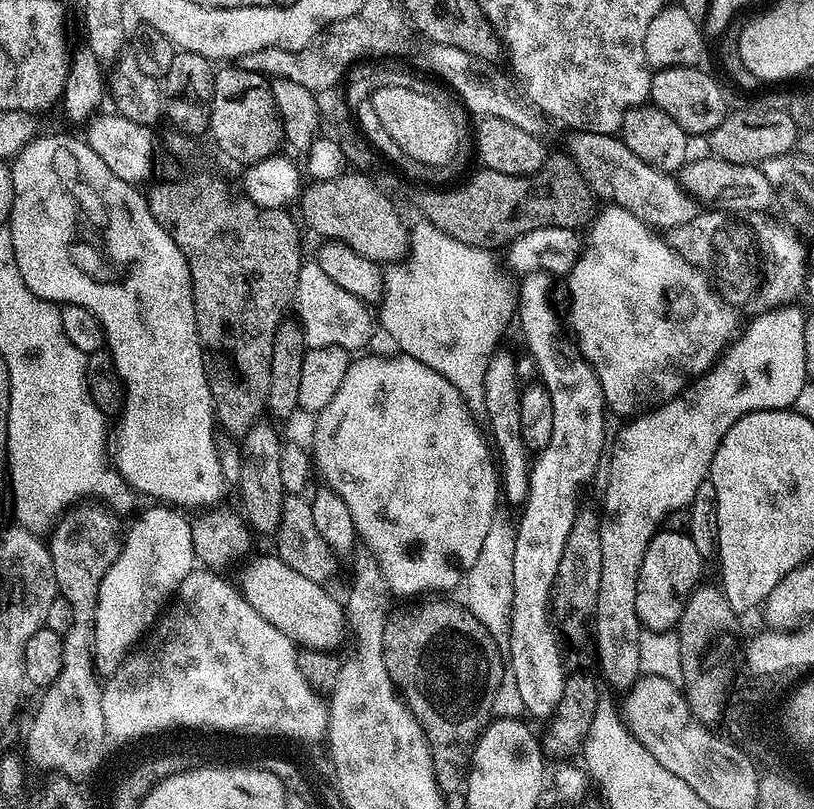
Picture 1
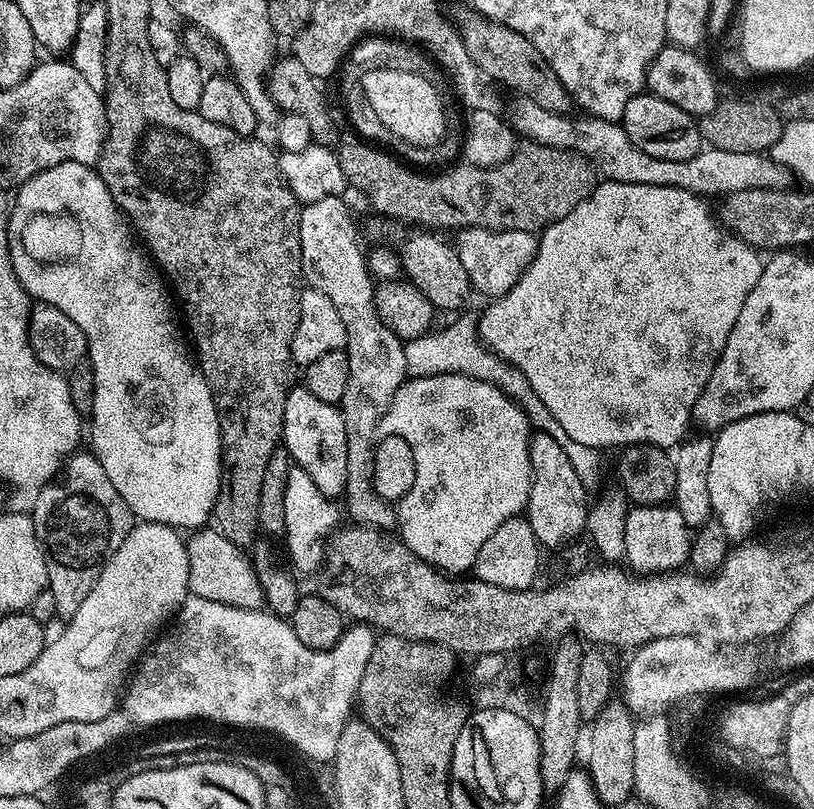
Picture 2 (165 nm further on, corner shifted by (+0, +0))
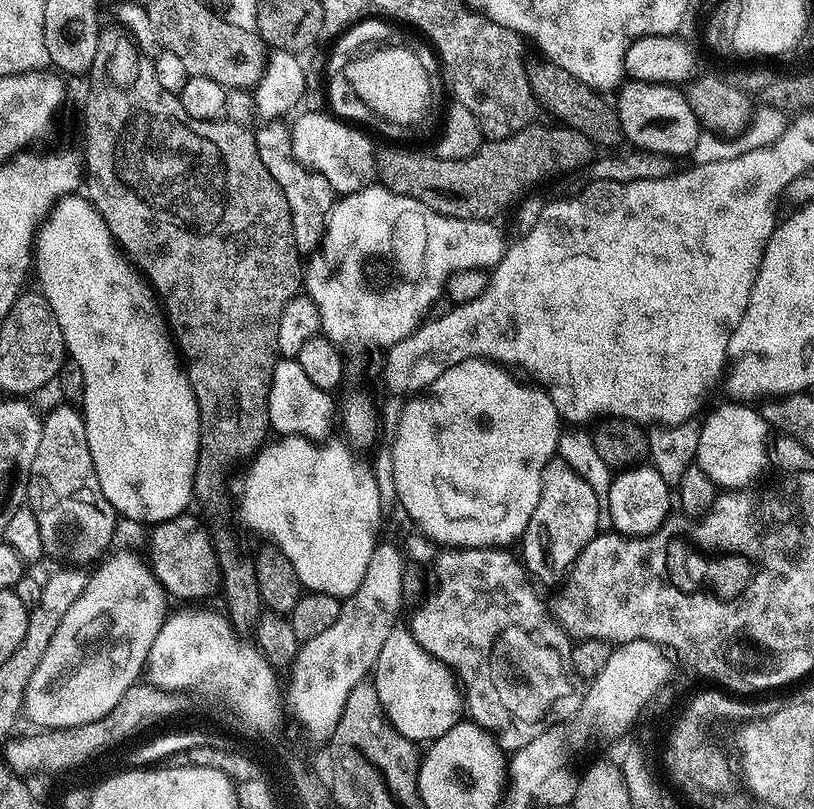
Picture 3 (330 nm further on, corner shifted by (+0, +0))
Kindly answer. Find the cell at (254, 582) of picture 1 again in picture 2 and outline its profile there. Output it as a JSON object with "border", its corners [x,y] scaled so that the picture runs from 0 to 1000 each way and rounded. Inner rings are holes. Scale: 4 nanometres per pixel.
{"border":[[[260,650],[237,656],[230,664],[229,671],[233,695],[231,729],[235,735],[258,739],[258,744],[273,744],[278,749],[317,753],[326,750],[323,727],[318,722],[317,710],[301,679],[283,670],[283,665],[278,665]]]}

